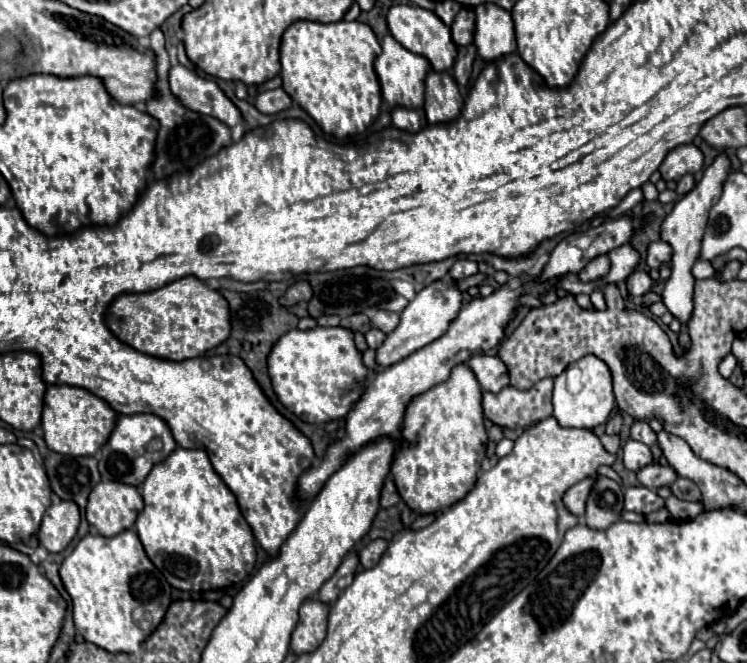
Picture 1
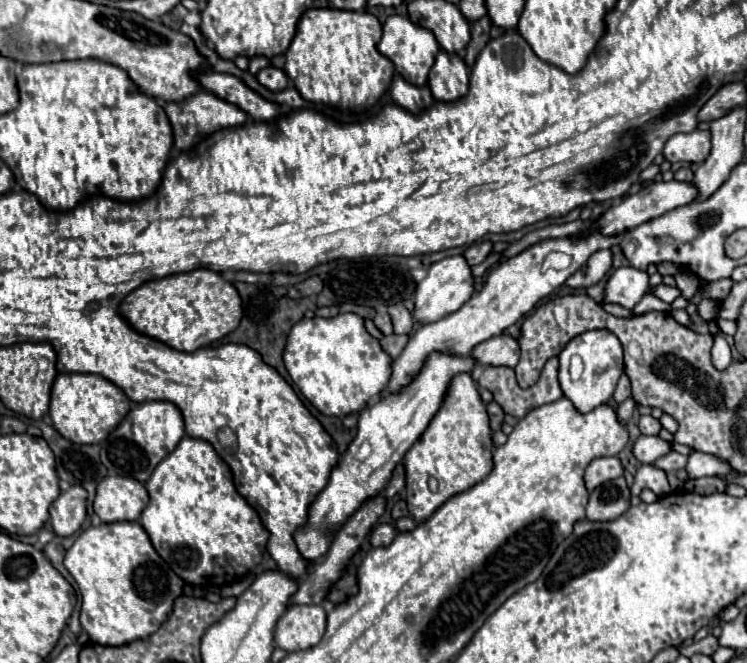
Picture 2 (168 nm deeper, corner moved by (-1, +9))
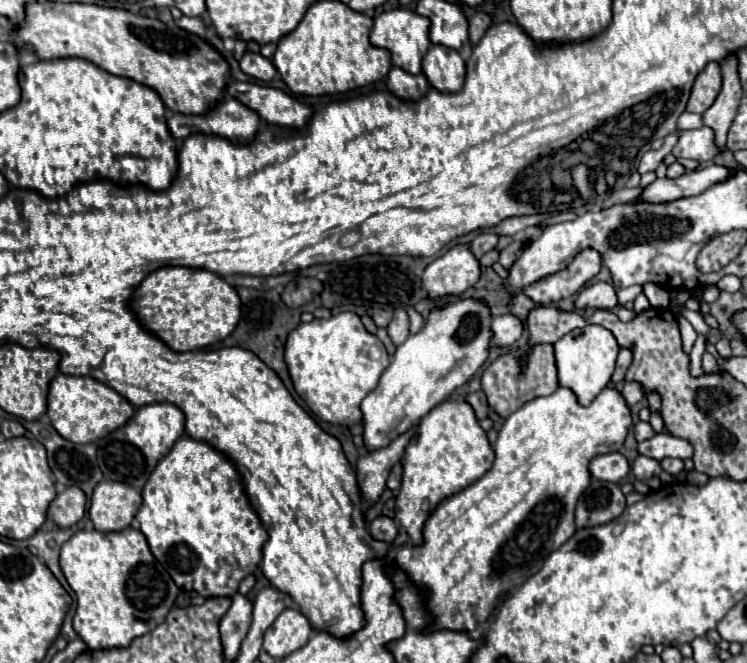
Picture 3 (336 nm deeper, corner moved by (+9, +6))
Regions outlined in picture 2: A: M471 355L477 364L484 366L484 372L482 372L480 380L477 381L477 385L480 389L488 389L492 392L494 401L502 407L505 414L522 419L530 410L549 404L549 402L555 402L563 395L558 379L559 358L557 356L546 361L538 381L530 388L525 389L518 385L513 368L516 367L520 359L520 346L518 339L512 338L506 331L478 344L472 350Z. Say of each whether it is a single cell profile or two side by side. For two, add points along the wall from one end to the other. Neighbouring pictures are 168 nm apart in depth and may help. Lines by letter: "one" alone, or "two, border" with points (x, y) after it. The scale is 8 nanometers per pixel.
A: two, border (484, 366), (486, 364), (507, 365), (512, 368)

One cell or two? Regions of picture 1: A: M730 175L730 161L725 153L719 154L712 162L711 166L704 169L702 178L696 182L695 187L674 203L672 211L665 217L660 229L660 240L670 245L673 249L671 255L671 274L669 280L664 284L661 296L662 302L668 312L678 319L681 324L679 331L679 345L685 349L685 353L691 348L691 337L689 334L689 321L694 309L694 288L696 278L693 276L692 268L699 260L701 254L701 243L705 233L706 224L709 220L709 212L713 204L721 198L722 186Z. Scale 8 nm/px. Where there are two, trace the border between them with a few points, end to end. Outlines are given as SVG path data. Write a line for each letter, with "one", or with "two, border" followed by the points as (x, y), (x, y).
A: one

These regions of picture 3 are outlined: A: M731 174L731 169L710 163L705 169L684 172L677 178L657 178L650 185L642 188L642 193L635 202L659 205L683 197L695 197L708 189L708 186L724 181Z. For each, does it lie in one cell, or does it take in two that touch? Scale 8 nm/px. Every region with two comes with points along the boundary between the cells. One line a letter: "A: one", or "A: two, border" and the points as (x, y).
A: one

